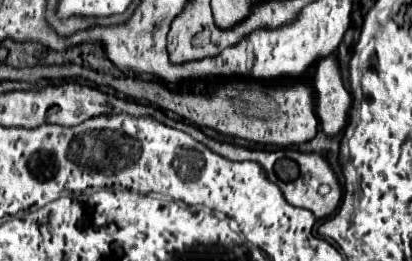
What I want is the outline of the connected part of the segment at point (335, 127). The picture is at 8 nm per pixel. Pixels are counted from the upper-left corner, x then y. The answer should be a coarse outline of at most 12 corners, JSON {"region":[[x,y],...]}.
{"region":[[337,52],[317,64],[321,126],[337,136],[353,102]]}

